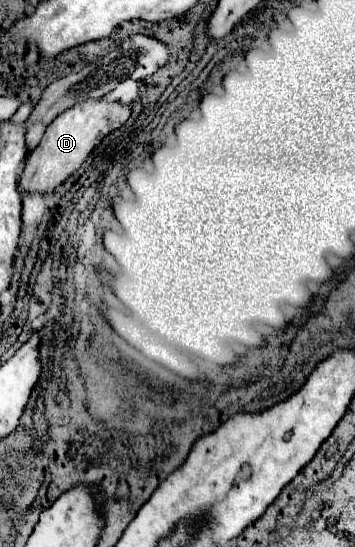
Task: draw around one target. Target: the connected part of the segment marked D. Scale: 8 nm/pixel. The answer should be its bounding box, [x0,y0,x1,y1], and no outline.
[19,100,131,194]

